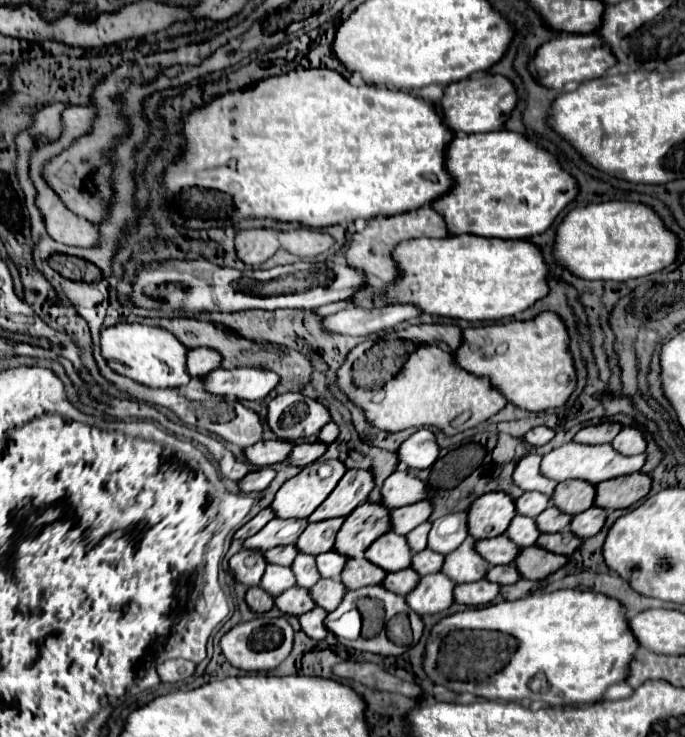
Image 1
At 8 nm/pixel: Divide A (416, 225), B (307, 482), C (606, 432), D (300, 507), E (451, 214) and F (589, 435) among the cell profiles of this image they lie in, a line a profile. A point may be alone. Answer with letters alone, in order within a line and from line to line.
A
B D
C F
E

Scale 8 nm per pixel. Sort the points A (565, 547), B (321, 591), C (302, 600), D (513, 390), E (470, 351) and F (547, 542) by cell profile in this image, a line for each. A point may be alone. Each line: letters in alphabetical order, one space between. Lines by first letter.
A F
B
C
D E

